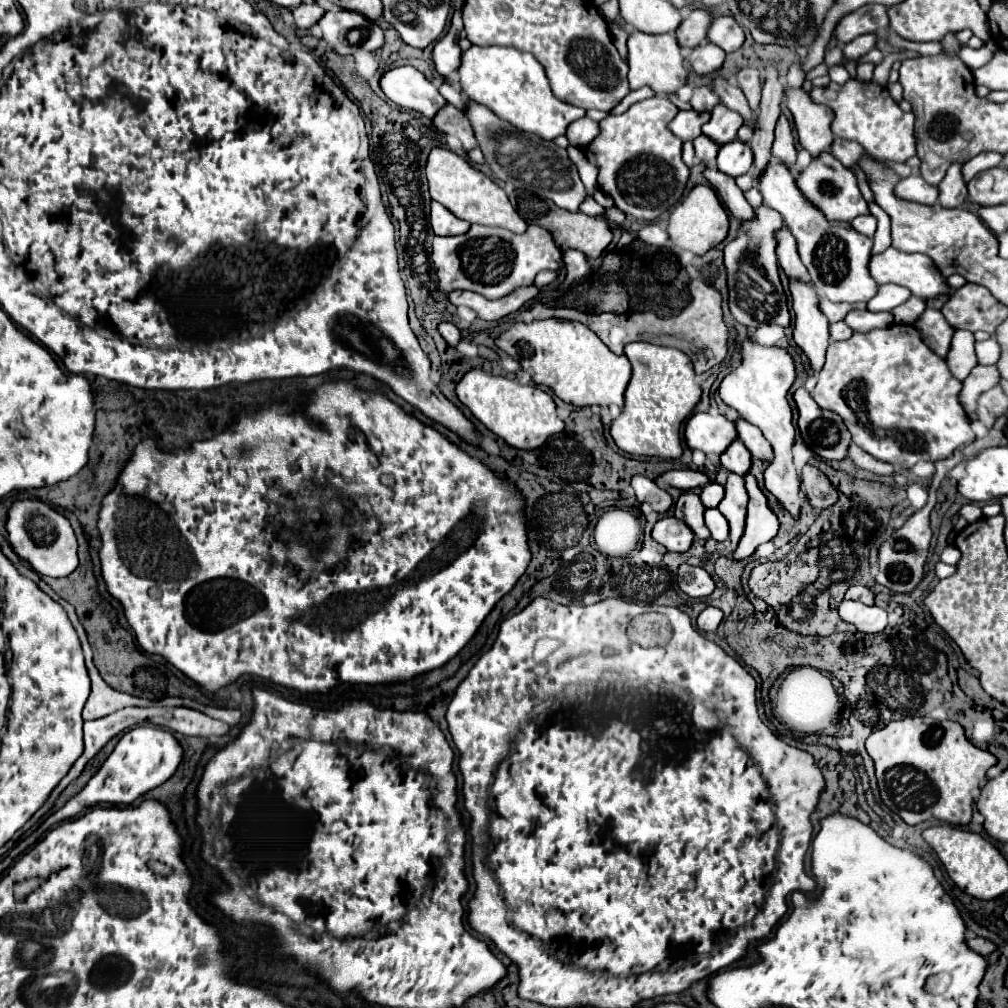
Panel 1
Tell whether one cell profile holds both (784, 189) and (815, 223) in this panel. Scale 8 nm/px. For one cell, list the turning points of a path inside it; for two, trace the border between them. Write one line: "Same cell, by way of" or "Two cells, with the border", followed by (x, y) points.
Same cell, by way of (795, 211)

